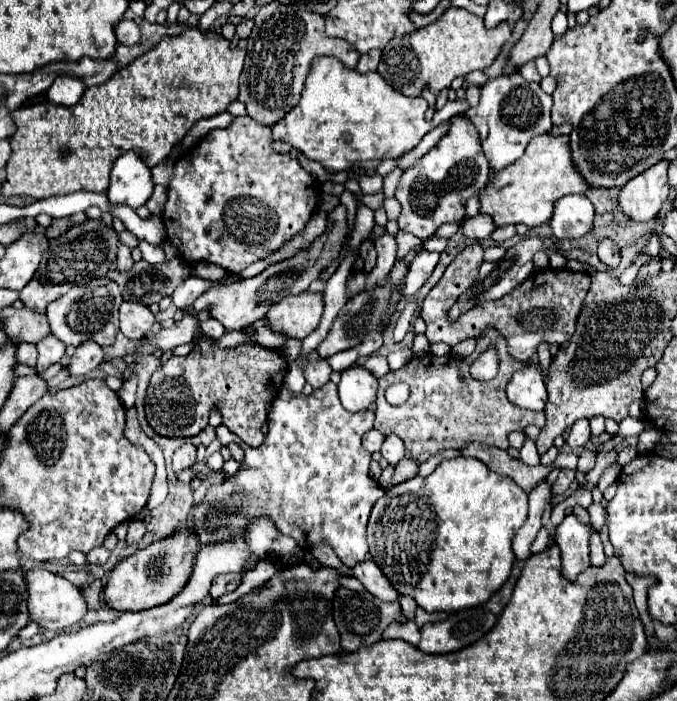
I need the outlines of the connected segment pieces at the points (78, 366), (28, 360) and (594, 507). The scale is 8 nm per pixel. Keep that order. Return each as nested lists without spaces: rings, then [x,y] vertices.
[[[82,343],[76,347],[76,353],[70,357],[68,365],[64,367],[68,371],[70,377],[80,377],[80,375],[88,375],[90,371],[98,369],[102,363],[102,347],[98,343]]]
[[[20,343],[20,345],[18,345],[18,361],[34,367],[34,365],[36,365],[36,345]]]
[[[592,503],[590,509],[588,509],[588,513],[590,513],[590,521],[592,521],[594,529],[596,529],[598,533],[602,533],[602,527],[604,527],[604,523],[606,523],[606,509],[604,509],[600,503]]]

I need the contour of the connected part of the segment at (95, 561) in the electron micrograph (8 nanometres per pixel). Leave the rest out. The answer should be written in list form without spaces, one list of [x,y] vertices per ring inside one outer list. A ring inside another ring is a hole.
[[[96,547],[88,553],[88,563],[90,565],[104,565],[108,561],[108,557],[110,557],[110,551],[106,547]]]

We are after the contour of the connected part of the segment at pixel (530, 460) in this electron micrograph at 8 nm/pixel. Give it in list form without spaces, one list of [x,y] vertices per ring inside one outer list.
[[[526,439],[524,447],[520,449],[520,459],[526,463],[526,465],[538,465],[540,463],[540,455],[536,451],[536,445],[532,439]]]

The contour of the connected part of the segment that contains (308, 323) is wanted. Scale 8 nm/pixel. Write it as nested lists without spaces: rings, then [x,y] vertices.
[[[322,293],[288,295],[280,303],[274,303],[266,313],[266,327],[288,339],[304,339],[310,335],[322,317],[324,297]]]

